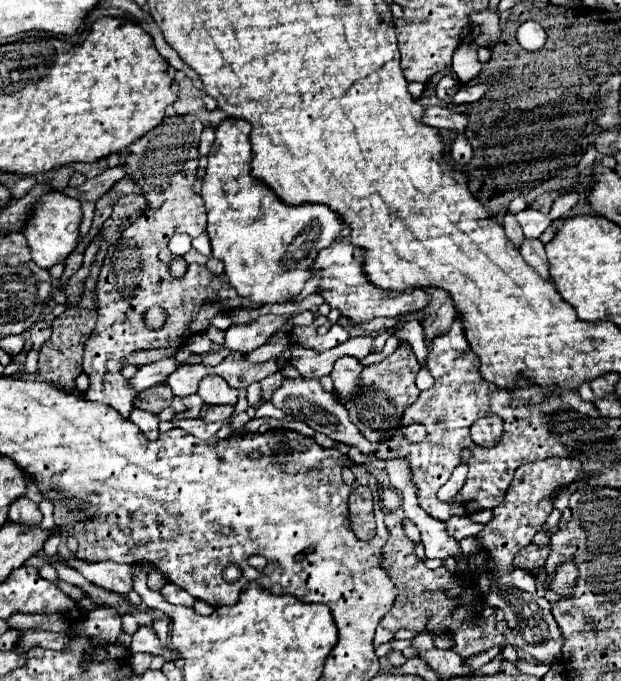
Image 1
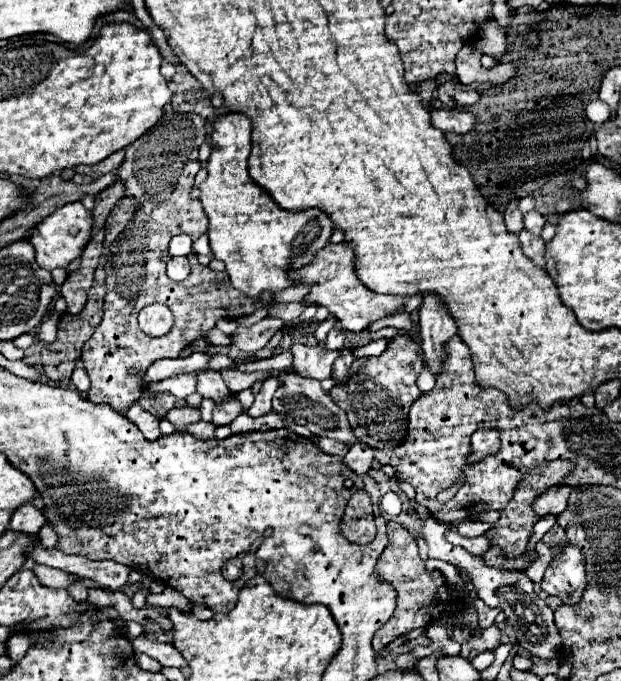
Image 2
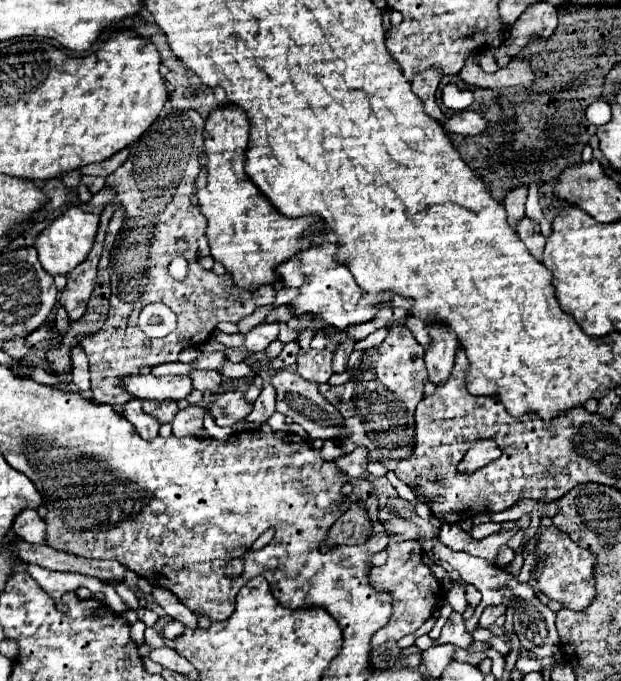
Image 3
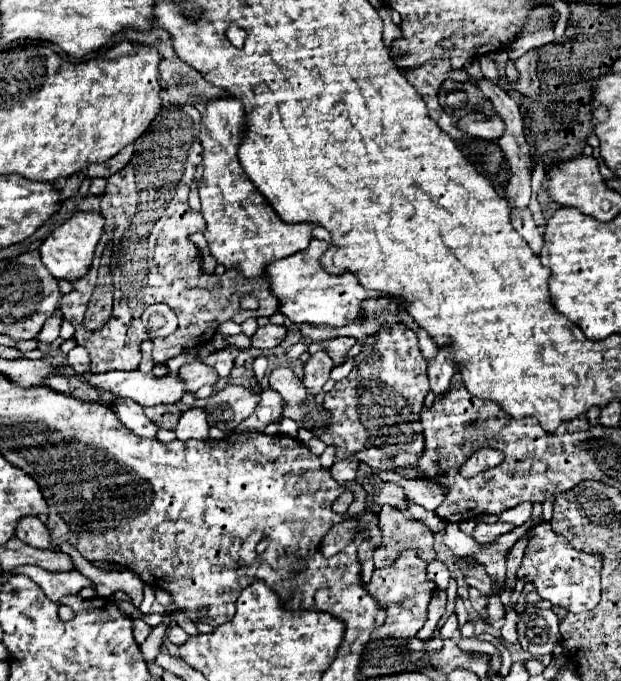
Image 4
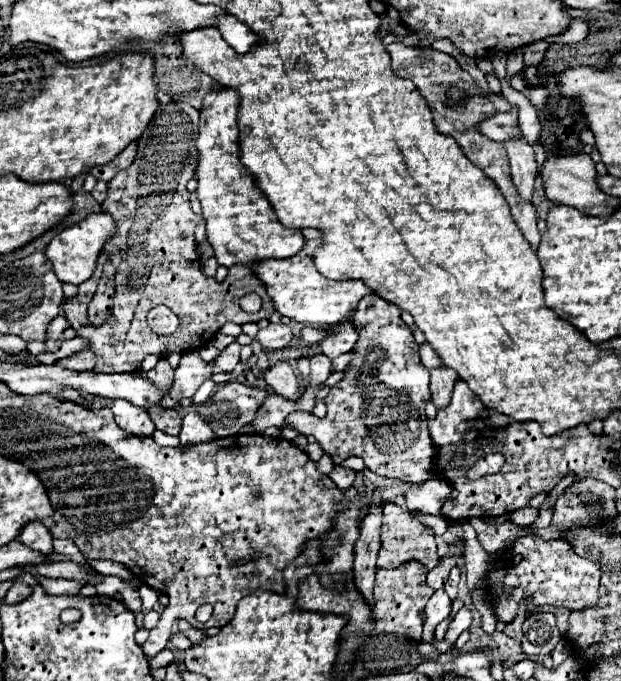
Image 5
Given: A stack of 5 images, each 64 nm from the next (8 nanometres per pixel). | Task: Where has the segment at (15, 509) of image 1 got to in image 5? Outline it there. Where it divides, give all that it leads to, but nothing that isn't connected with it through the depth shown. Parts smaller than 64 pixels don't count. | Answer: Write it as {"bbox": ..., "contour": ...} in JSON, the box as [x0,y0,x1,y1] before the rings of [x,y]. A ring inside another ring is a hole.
{"bbox":[20,522,54,554],"contour":[[[32,522],[28,526],[24,526],[22,534],[20,534],[20,542],[26,544],[28,548],[40,552],[40,554],[54,554],[54,548],[52,548],[52,534],[50,530],[42,524],[42,522]]]}

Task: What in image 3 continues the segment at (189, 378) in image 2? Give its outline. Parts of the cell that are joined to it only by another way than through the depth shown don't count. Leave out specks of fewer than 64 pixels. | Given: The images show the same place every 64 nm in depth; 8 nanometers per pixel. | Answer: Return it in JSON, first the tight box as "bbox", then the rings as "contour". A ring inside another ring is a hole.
{"bbox":[122,376,192,402],"contour":[[[124,376],[122,378],[124,390],[138,400],[162,402],[162,400],[182,400],[192,390],[192,380],[188,376]]]}

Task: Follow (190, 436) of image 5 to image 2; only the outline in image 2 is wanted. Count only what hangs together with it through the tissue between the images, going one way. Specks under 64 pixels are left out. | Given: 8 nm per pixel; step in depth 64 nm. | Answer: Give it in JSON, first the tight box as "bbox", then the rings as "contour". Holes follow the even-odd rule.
{"bbox":[166,408,200,432],"contour":[[[180,408],[166,416],[174,424],[174,432],[186,432],[186,428],[194,422],[200,422],[200,410],[196,408]]]}

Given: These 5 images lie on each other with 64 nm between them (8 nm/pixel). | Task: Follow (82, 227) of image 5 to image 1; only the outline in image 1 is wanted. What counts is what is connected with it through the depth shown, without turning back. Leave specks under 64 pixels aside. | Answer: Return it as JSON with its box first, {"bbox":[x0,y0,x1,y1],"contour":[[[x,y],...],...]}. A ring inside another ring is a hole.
{"bbox":[24,190,82,270],"contour":[[[56,190],[44,194],[44,198],[36,204],[34,214],[24,228],[24,236],[32,250],[32,260],[46,270],[50,270],[54,264],[64,262],[78,246],[80,222],[82,222],[82,206],[78,200],[68,198]]]}

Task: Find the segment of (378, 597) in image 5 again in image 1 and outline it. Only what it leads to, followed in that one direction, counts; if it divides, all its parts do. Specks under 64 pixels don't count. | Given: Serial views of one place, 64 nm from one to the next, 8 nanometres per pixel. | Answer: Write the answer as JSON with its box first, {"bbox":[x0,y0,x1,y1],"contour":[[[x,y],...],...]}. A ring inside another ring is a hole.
{"bbox":[374,512,504,656],"contour":[[[390,512],[386,514],[386,528],[390,532],[390,538],[382,550],[382,568],[392,578],[394,586],[398,588],[398,598],[390,610],[390,614],[382,620],[382,624],[376,628],[374,646],[388,642],[394,638],[394,632],[400,628],[414,630],[414,632],[432,632],[432,630],[446,630],[450,638],[456,642],[454,652],[460,656],[474,656],[482,650],[488,650],[492,646],[500,646],[504,642],[504,636],[496,632],[496,618],[490,616],[484,620],[478,616],[476,604],[482,602],[482,596],[478,592],[478,584],[464,580],[460,574],[450,574],[446,568],[428,570],[422,560],[414,560],[414,542],[406,536],[402,526],[402,514]]]}

